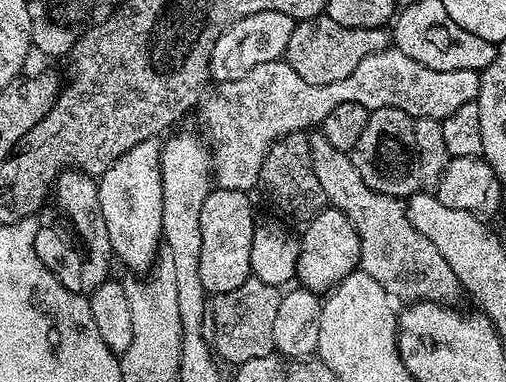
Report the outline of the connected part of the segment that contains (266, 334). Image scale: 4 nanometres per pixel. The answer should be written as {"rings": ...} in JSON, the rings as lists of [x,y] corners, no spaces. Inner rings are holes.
{"rings":[[[252,274],[246,279],[246,281],[244,282],[244,286],[236,286],[236,290],[228,290],[227,292],[217,293],[217,295],[213,297],[212,303],[209,305],[208,308],[208,320],[209,323],[212,325],[212,328],[214,324],[212,347],[215,353],[217,353],[217,355],[221,357],[223,361],[225,361],[224,359],[226,359],[227,362],[230,363],[230,366],[237,366],[239,364],[243,364],[244,362],[252,362],[252,358],[264,358],[265,356],[271,355],[271,353],[275,351],[274,339],[272,338],[272,322],[276,318],[276,310],[278,309],[278,307],[280,307],[280,302],[282,301],[282,298],[283,293],[279,291],[279,289],[272,287],[268,282],[260,282]]]}

